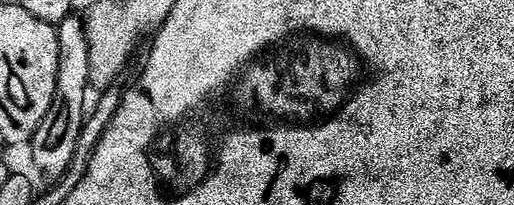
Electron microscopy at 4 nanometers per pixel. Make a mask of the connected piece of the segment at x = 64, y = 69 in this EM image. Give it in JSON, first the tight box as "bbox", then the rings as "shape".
{"bbox":[30,16,90,180],"shape":[[[73,16],[62,20],[56,27],[58,36],[58,84],[56,99],[46,112],[46,120],[38,126],[30,143],[32,158],[36,166],[48,180],[58,180],[70,168],[70,160],[74,160],[74,148],[78,148],[78,136],[82,136],[86,106],[84,101],[90,95],[90,44],[87,42],[85,19]]]}

